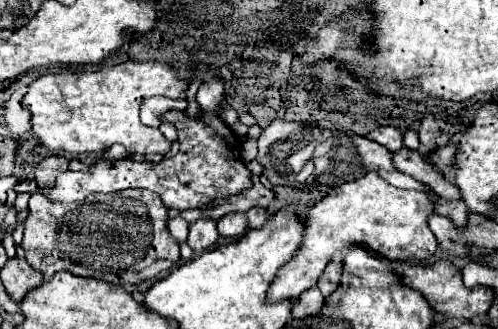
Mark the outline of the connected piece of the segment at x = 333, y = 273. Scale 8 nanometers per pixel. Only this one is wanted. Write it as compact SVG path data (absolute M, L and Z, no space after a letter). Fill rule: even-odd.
M334 255L334 257L328 261L328 265L326 265L322 277L318 279L318 289L322 291L324 297L328 297L328 295L338 287L340 277L342 277L342 257L340 257L340 255Z

